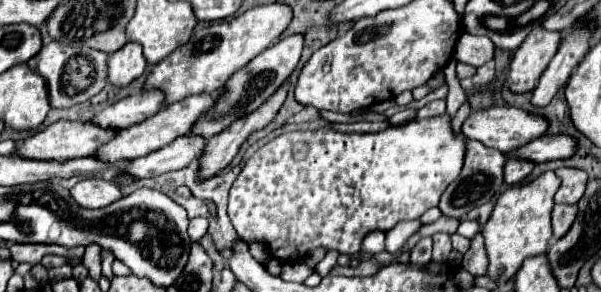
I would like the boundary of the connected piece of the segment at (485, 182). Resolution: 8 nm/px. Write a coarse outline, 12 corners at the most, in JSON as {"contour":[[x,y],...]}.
{"contour":[[468,140],[438,208],[464,220],[504,186],[504,152]]}

